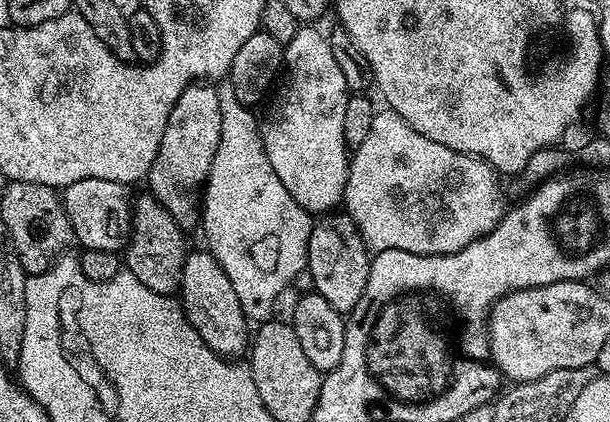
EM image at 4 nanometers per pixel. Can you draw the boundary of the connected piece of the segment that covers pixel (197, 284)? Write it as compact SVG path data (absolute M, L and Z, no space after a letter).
M201 248L194 254L193 251L186 253L179 301L189 323L197 329L207 348L214 350L220 358L237 360L242 357L241 353L244 355L250 349L250 319L246 318L239 304L239 296L235 296L235 288L231 288L231 280L227 280L227 272L223 272L208 249Z

